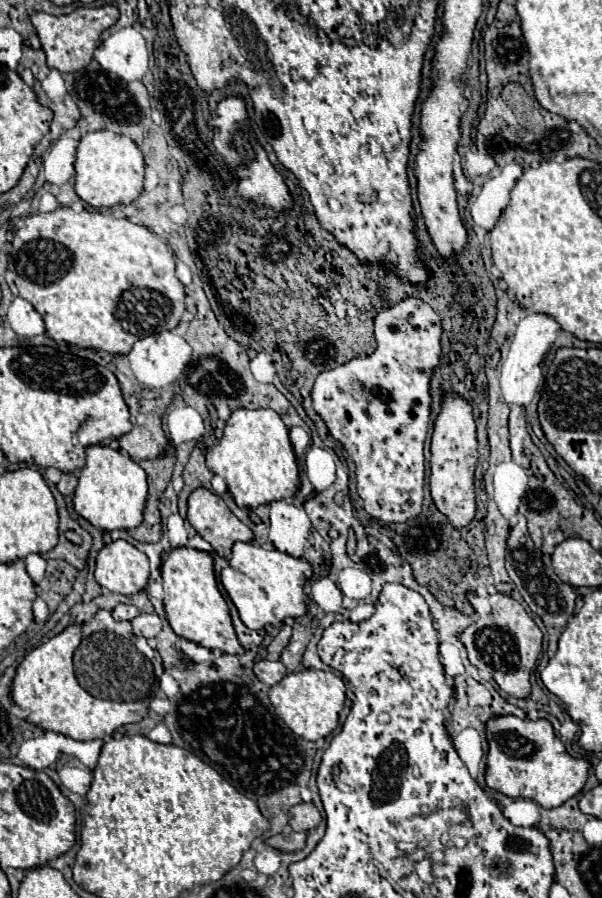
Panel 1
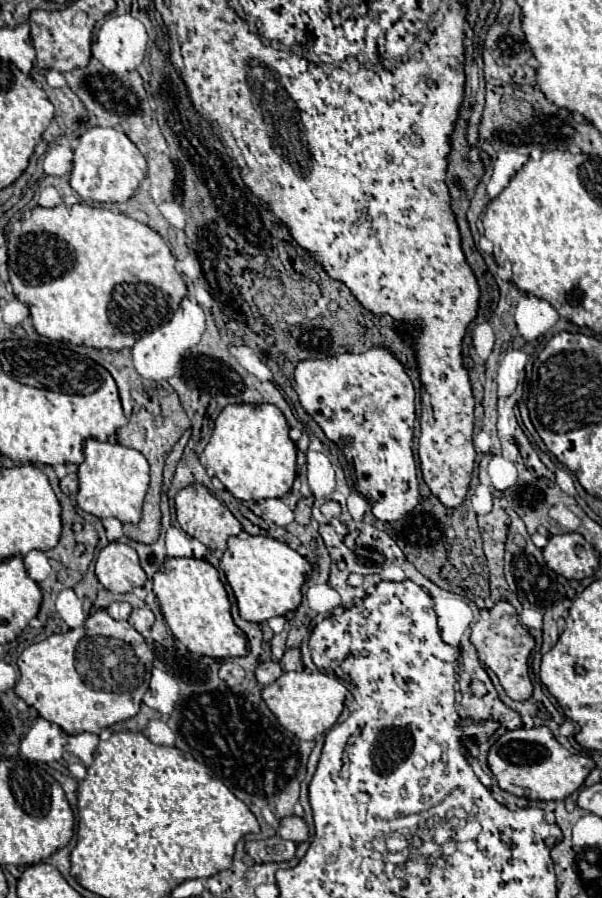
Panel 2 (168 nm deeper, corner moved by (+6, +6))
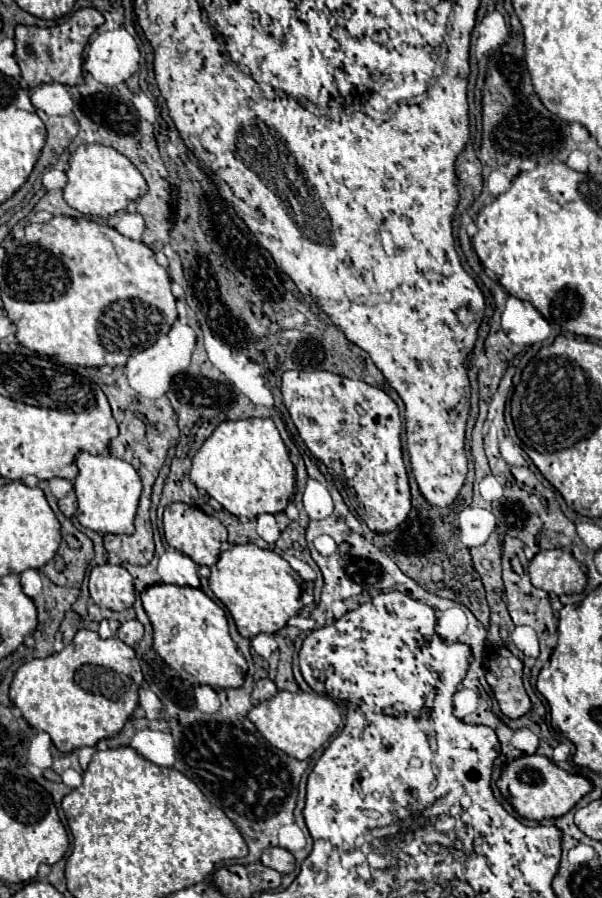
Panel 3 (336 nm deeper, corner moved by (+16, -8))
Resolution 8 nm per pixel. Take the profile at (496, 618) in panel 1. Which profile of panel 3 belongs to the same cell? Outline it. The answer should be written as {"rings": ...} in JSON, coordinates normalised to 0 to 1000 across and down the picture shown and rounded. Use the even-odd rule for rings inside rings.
{"rings":[[[827,718],[807,725],[801,743],[807,745],[804,754],[821,769],[831,792],[847,801],[874,796],[880,792],[880,778],[867,763],[867,736],[844,720]]]}

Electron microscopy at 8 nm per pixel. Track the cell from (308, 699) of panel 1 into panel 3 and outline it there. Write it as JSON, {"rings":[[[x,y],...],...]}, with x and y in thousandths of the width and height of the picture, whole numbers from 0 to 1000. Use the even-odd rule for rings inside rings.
{"rings":[[[462,769],[452,778],[419,787],[412,798],[429,810],[429,814],[445,823],[445,827],[492,845],[512,845],[551,821],[551,816],[561,812],[568,803],[565,790],[551,778],[505,769],[498,772]]]}

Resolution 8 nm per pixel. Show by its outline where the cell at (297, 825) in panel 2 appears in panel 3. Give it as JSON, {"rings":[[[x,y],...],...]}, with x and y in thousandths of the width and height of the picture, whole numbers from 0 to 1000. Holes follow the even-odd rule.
{"rings":[[[449,943],[445,948],[439,948],[439,952],[435,952],[435,957],[432,957],[442,965],[449,965],[449,968],[458,968],[458,970],[465,970],[465,972],[482,972],[492,963],[492,957],[488,957],[488,952],[478,948],[478,945],[472,945],[472,943]]]}

